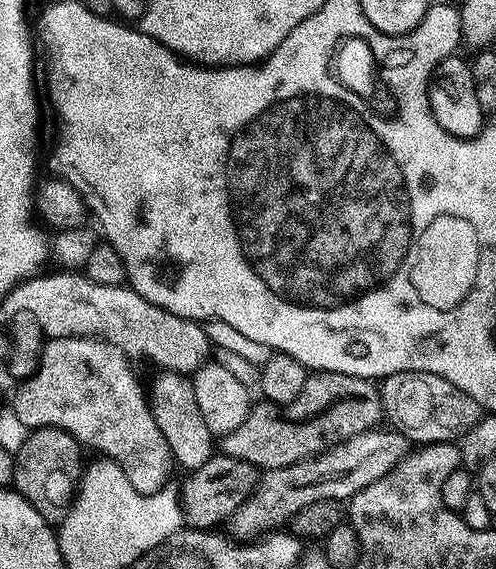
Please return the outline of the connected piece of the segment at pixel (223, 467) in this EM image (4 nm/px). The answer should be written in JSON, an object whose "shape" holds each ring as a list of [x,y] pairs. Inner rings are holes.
{"shape":[[[224,452],[214,453],[203,468],[192,471],[184,486],[180,489],[183,522],[186,527],[195,530],[211,530],[228,523],[233,514],[246,501],[252,498],[259,485],[259,471],[257,467],[247,464],[238,458],[232,458]]]}

